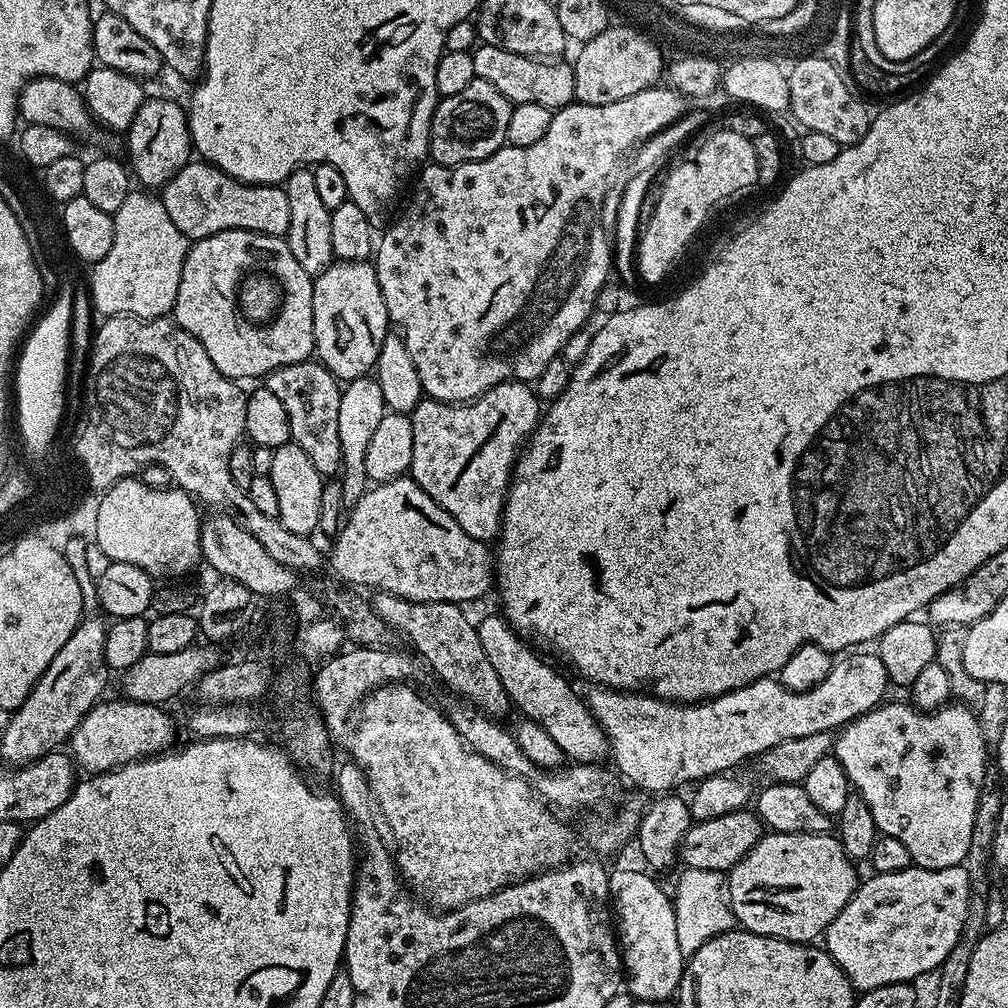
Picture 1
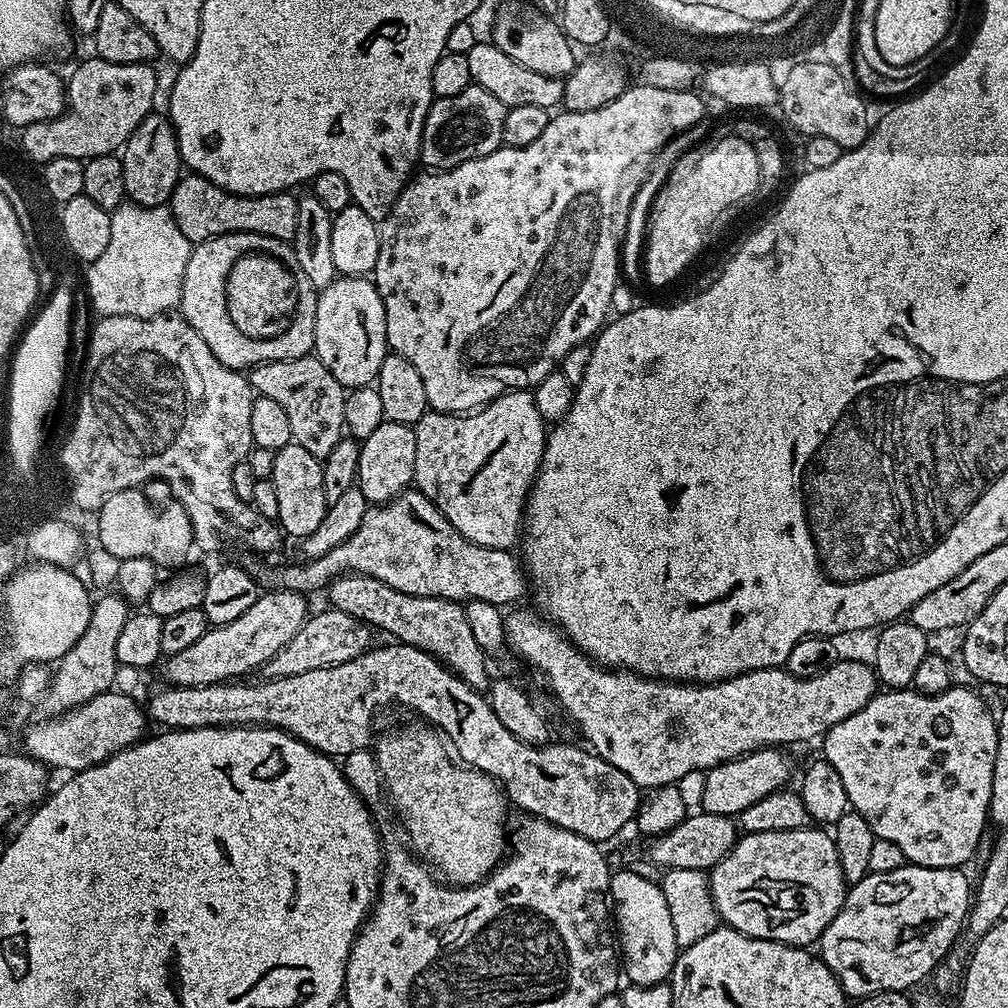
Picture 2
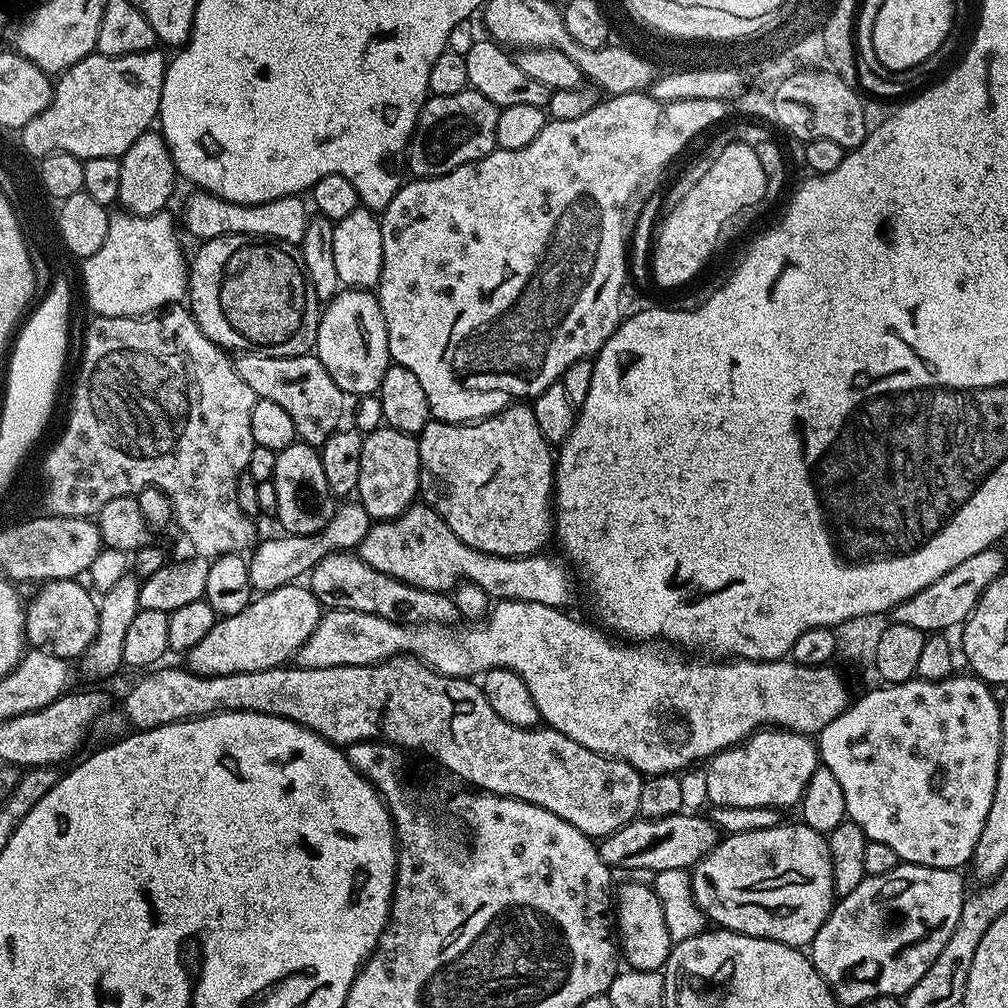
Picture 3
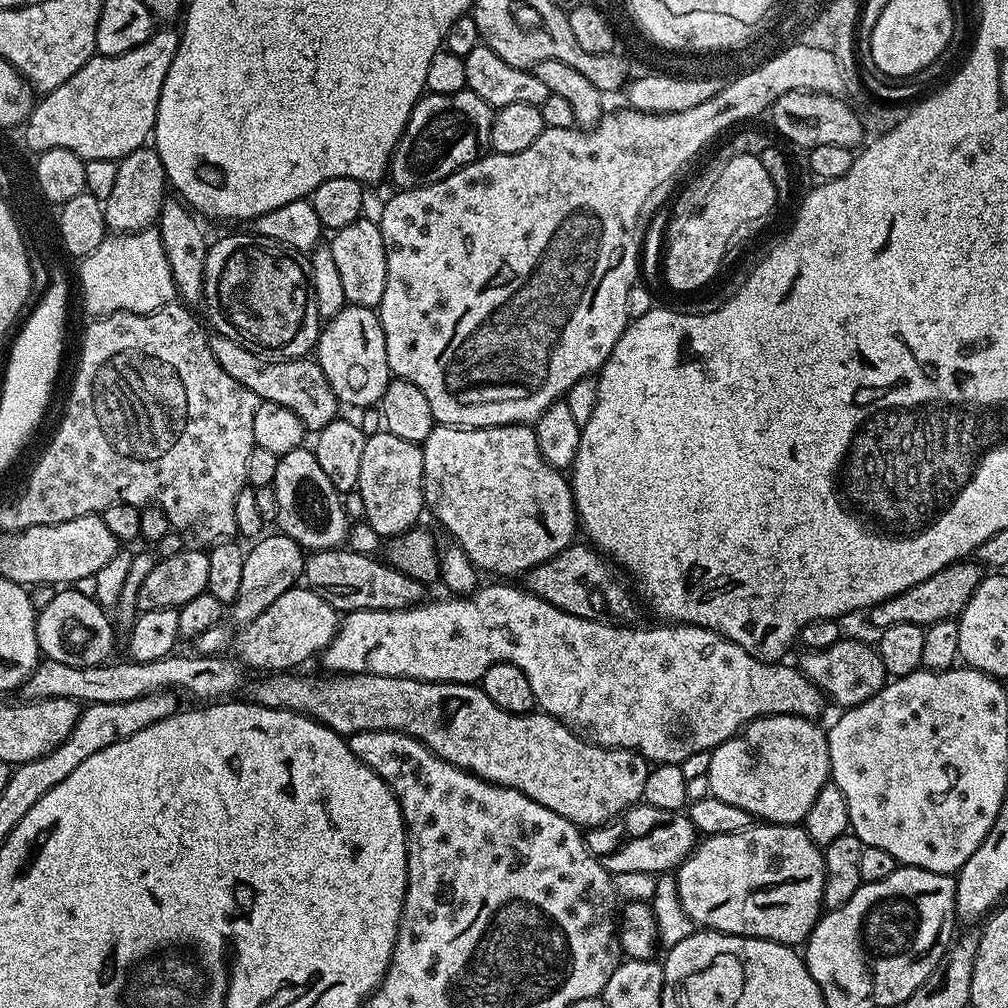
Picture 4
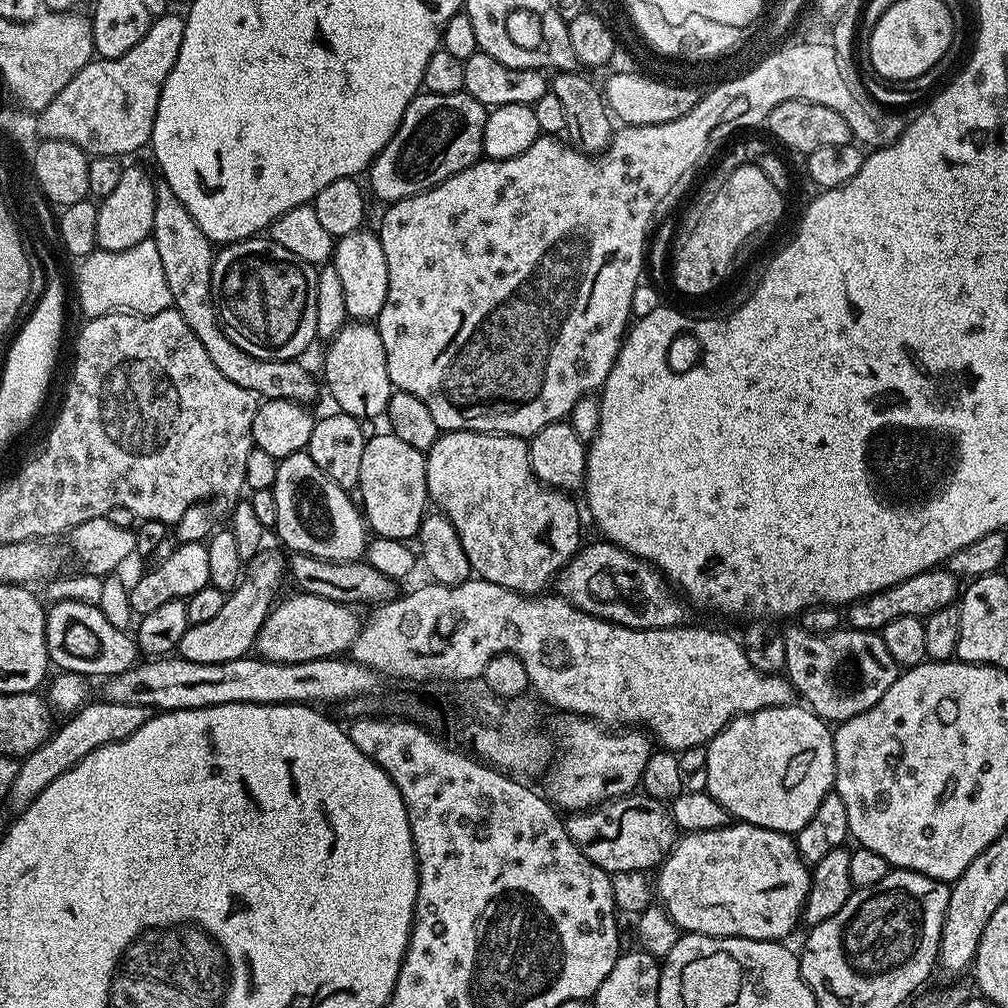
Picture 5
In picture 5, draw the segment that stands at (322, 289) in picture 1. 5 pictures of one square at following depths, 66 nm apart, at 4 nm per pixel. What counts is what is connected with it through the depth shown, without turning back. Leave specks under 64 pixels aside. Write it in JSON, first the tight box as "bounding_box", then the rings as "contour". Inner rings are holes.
{"bounding_box":[324,322,394,422],"contour":[[[372,322],[345,323],[327,348],[324,380],[328,383],[328,392],[336,403],[335,407],[361,422],[369,422],[375,416],[383,417],[394,389],[386,370],[386,350],[382,346],[379,327]]]}

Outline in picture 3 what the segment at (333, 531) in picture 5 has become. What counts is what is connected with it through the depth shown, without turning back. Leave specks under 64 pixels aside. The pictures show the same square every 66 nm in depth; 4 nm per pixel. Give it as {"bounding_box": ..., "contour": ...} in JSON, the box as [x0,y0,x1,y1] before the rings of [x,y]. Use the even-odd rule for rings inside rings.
{"bounding_box":[272,442,338,536],"contour":[[[297,442],[286,446],[276,453],[276,465],[272,475],[272,485],[276,491],[275,519],[280,519],[280,524],[285,533],[293,536],[312,536],[315,532],[322,531],[330,522],[338,507],[337,501],[332,495],[330,486],[326,486],[326,473],[322,470],[319,451],[311,448],[309,444]]]}

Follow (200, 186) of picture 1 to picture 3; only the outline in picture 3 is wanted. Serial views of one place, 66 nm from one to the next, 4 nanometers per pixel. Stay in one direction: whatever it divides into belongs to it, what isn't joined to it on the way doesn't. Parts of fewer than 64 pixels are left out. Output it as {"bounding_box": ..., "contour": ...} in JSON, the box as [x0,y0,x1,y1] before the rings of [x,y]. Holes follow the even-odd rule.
{"bounding_box":[182,190,310,246],"contour":[[[199,190],[191,193],[193,196],[189,198],[184,204],[184,224],[182,220],[182,228],[189,232],[192,236],[197,236],[197,241],[203,242],[206,240],[213,240],[219,236],[242,236],[245,238],[255,238],[258,236],[267,236],[270,240],[280,240],[283,244],[294,244],[299,246],[302,242],[302,234],[306,234],[306,226],[308,225],[308,217],[310,215],[310,208],[307,203],[303,204],[303,199],[300,196],[287,196],[286,198],[278,198],[274,202],[262,202],[261,204],[235,204],[234,202],[226,202],[222,198],[218,198],[213,192],[202,192]]]}

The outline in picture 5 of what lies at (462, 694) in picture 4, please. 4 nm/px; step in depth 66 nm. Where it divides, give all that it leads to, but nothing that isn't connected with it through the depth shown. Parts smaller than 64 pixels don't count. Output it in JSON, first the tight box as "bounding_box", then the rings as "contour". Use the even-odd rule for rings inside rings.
{"bounding_box":[542,712,654,814],"contour":[[[560,712],[552,720],[552,732],[553,737],[556,735],[560,739],[560,748],[558,744],[560,761],[556,765],[553,763],[543,773],[544,788],[542,787],[542,792],[557,809],[568,814],[587,812],[590,808],[599,808],[601,804],[607,804],[608,801],[616,800],[620,796],[635,793],[641,787],[646,762],[650,760],[654,751],[654,741],[647,731],[609,730],[605,725],[590,720],[586,716]]]}

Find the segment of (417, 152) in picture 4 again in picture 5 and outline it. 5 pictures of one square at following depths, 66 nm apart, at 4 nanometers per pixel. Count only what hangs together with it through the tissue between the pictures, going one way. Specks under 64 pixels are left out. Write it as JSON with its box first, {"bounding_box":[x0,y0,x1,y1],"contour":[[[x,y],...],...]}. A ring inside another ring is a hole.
{"bounding_box":[366,91,488,205],"contour":[[[421,91],[406,106],[406,114],[390,142],[378,153],[366,173],[367,187],[385,205],[397,204],[402,198],[422,194],[446,178],[466,170],[481,159],[482,134],[488,112],[485,105],[467,92],[434,94]]]}

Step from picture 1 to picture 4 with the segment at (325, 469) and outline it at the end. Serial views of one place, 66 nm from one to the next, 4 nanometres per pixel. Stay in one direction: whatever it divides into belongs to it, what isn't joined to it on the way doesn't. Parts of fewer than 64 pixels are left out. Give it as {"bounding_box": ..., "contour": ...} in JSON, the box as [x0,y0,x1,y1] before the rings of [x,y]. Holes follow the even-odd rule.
{"bounding_box":[208,334,338,433],"contour":[[[215,334],[208,336],[208,345],[222,370],[234,378],[234,382],[242,382],[246,390],[256,395],[257,401],[274,402],[278,406],[286,406],[286,410],[294,410],[304,423],[309,433],[321,432],[332,420],[337,419],[338,401],[326,374],[322,374],[322,366],[312,358],[269,358],[259,351],[247,348],[244,344],[234,342],[225,336]]]}

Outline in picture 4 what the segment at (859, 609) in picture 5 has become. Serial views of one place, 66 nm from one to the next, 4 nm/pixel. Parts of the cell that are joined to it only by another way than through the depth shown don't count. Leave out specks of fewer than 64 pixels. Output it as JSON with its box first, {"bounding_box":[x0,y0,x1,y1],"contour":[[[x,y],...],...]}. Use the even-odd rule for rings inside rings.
{"bounding_box":[866,562,982,630],"contour":[[[957,562],[938,570],[938,574],[926,578],[926,582],[918,582],[918,586],[910,586],[910,590],[902,590],[902,594],[878,602],[872,608],[867,609],[866,616],[873,624],[873,629],[876,630],[886,626],[894,626],[898,622],[929,626],[940,620],[951,620],[959,617],[966,602],[970,602],[970,598],[979,586],[981,579],[982,568],[979,563]]]}

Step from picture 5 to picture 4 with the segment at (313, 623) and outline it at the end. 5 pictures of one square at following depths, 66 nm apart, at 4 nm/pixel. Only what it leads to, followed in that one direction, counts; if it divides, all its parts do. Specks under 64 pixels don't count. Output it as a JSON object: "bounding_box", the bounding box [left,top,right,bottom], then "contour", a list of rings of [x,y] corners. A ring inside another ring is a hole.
{"bounding_box":[234,586,341,674],"contour":[[[297,586],[286,590],[256,619],[243,625],[234,638],[234,646],[240,650],[239,661],[249,669],[266,670],[268,674],[284,674],[296,670],[299,664],[319,657],[328,647],[339,628],[341,617],[330,602],[324,601],[307,586]]]}

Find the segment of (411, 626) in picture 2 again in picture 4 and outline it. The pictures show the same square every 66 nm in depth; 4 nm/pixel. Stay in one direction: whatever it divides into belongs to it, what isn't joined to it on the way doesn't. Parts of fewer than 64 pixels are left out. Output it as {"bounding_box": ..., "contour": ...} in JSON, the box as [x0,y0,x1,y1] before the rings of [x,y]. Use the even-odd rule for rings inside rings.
{"bounding_box":[304,548,425,614],"contour":[[[349,548],[319,549],[305,559],[304,580],[312,592],[344,614],[358,609],[404,609],[423,601],[425,585],[421,581],[376,559],[378,558],[369,553],[356,552]]]}

